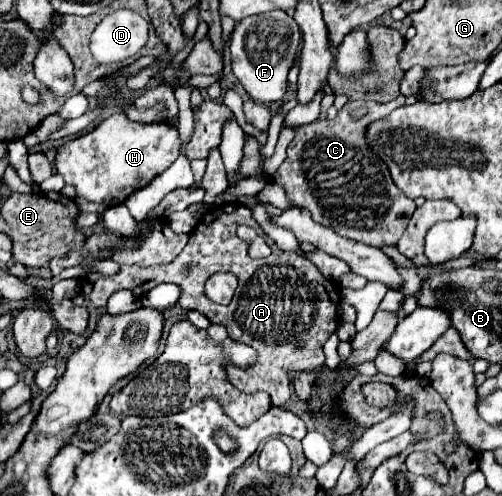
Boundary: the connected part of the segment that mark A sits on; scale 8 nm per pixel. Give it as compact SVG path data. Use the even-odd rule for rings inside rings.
M239 202L213 206L203 214L199 224L191 232L185 250L173 262L151 268L131 264L121 266L121 270L113 276L97 274L87 298L93 306L105 306L107 298L117 290L131 290L135 294L139 290L143 296L155 284L179 284L181 308L197 310L211 322L223 324L233 340L241 340L259 352L257 364L249 370L241 370L231 364L227 366L231 382L235 382L235 386L247 394L265 390L271 396L273 406L285 406L285 402L293 394L293 376L299 372L315 372L325 366L323 344L341 324L339 284L325 278L319 268L311 264L311 260L297 256L295 252L279 250L277 244L259 226L257 232L265 238L273 252L267 258L251 258L245 250L245 242L235 234L235 228L239 224L257 226L253 220L253 212L247 206ZM187 264L193 264L193 268L185 270ZM211 272L233 272L239 278L239 286L229 306L207 300L205 282L209 280Z

